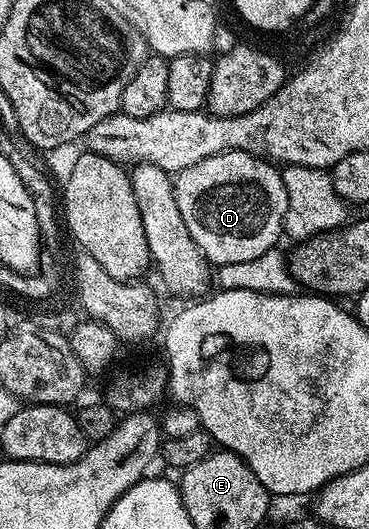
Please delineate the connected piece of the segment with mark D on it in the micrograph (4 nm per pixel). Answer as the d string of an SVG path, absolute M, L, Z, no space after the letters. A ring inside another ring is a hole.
M230 149L227 153L217 153L180 170L173 182L176 207L180 207L180 219L184 219L188 235L192 235L207 262L218 267L244 263L245 260L264 255L278 245L278 233L280 237L286 219L286 192L281 172L269 160L239 149Z

